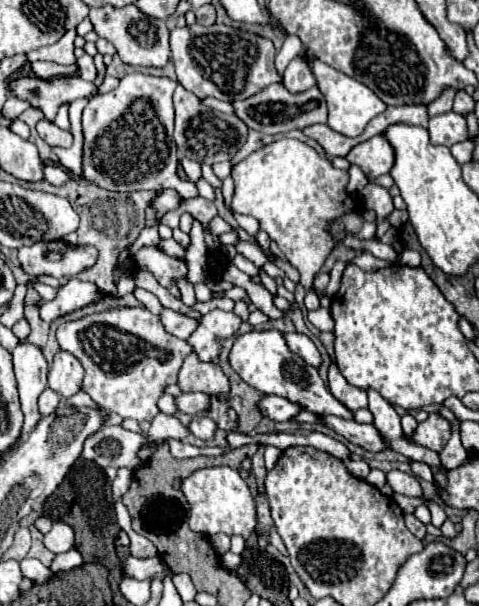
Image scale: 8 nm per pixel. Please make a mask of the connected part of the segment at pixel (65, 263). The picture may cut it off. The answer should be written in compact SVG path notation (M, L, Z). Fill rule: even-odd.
M52 240L20 248L18 258L28 276L50 274L54 278L62 278L76 276L94 266L98 250L94 246L72 246L64 240Z

